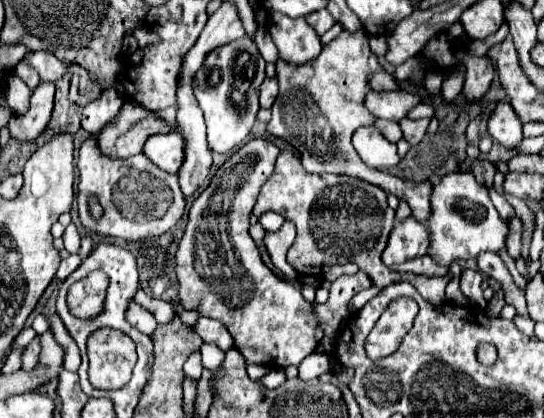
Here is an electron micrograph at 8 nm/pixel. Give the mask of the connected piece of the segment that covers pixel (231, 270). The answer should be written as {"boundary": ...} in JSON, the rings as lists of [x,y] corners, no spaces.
{"boundary":[[[254,138],[218,168],[210,186],[190,208],[186,234],[176,252],[176,274],[182,306],[222,320],[248,364],[286,368],[290,364],[298,366],[312,354],[324,332],[314,314],[314,304],[306,302],[298,288],[266,268],[248,234],[250,212],[262,184],[274,170],[278,154],[280,148],[274,142]]]}

